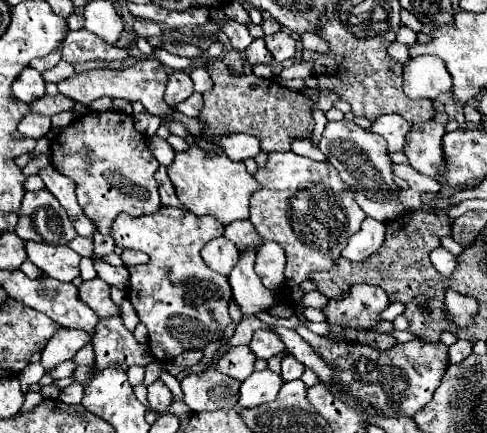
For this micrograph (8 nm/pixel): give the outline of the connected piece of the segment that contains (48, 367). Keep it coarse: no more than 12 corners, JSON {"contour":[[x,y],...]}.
{"contour":[[60,329],[42,349],[42,367],[50,373],[90,341],[78,329]]}

